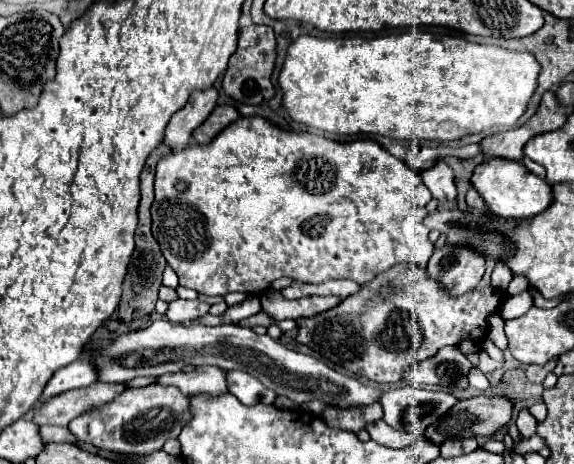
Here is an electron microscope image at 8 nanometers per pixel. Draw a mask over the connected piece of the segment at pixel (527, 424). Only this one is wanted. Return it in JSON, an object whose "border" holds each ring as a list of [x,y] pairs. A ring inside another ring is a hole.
{"border":[[[521,410],[519,416],[517,416],[517,428],[521,432],[523,438],[531,438],[535,434],[535,428],[537,428],[537,420],[531,416],[529,410]]]}

